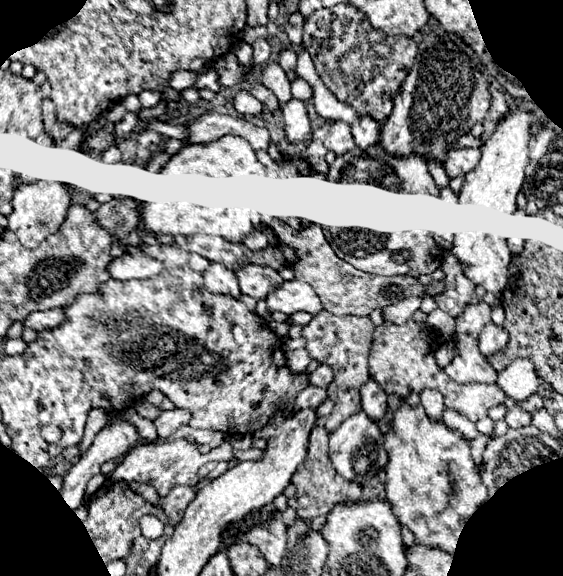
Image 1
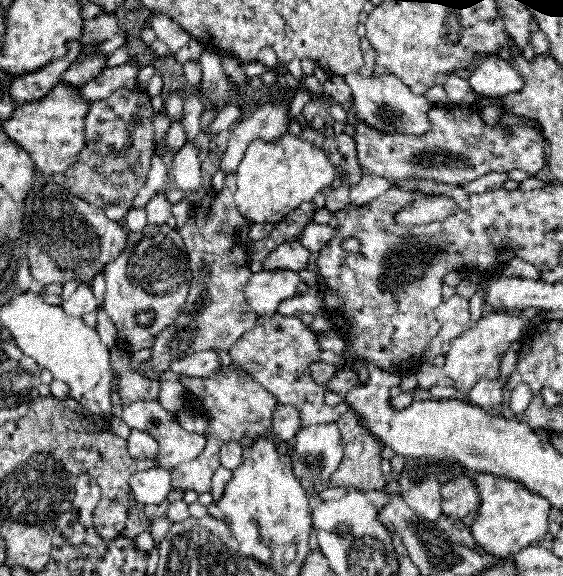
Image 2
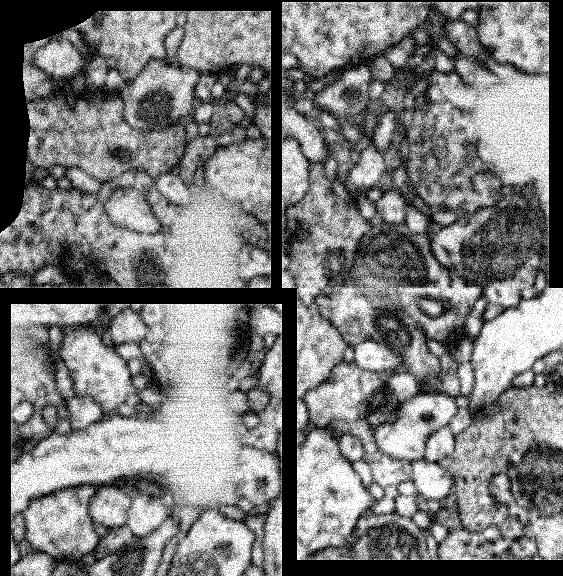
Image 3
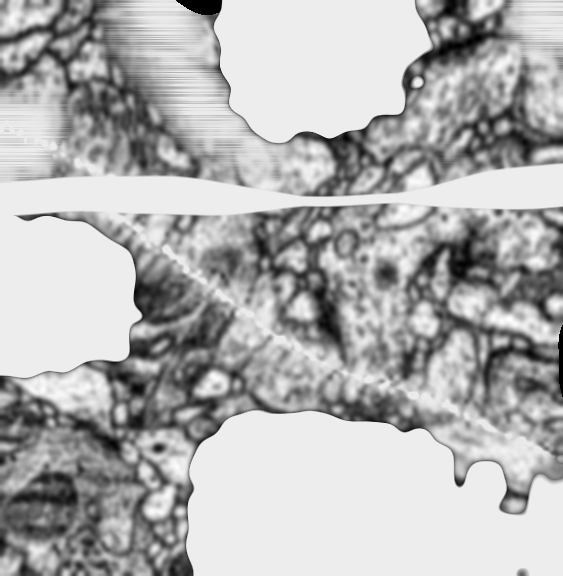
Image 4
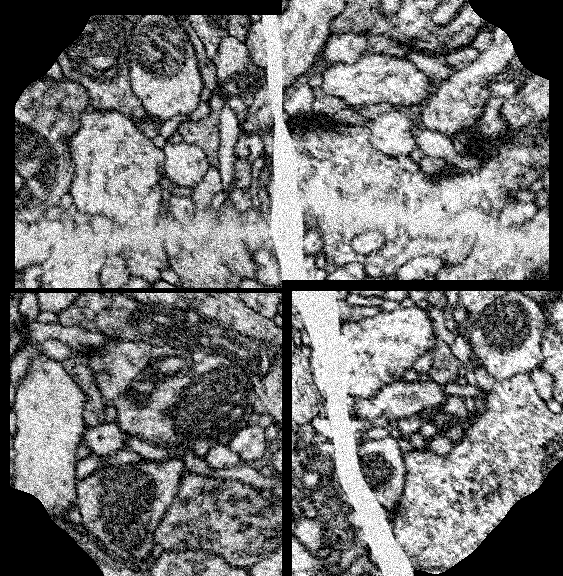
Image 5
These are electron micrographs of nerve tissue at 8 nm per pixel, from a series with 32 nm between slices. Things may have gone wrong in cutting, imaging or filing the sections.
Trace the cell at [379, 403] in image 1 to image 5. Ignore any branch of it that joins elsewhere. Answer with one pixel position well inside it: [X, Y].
[182, 207]

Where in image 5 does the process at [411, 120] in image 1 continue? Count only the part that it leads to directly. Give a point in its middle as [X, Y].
[124, 507]

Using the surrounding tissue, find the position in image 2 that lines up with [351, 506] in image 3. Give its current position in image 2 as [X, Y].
[232, 511]

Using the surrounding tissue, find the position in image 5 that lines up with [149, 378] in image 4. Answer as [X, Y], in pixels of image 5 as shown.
[119, 348]

